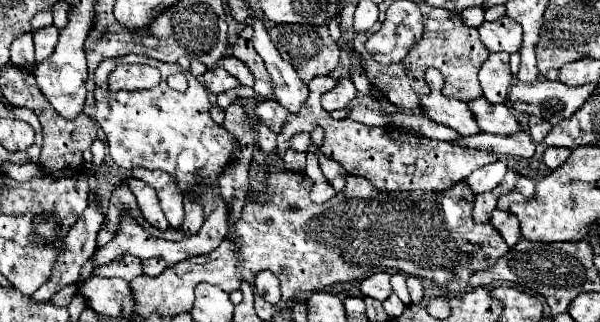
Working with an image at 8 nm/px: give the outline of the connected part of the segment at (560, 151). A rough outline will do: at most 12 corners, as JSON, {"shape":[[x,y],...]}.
{"shape":[[547,147],[543,163],[553,171],[571,155],[563,147]]}

